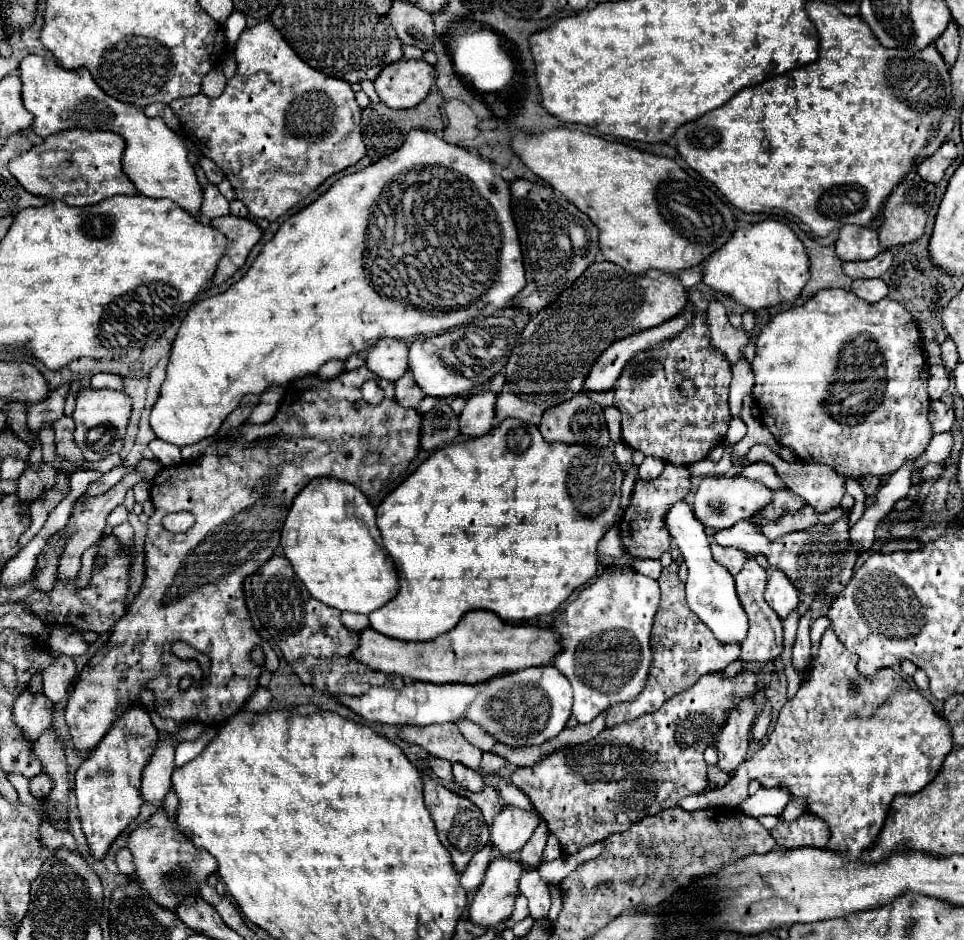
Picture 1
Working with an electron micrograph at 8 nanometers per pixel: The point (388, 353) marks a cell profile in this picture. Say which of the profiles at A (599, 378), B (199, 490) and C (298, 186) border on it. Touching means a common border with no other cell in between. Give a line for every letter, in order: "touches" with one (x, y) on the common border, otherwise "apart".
A: apart
B: touches (386, 381)
C: apart

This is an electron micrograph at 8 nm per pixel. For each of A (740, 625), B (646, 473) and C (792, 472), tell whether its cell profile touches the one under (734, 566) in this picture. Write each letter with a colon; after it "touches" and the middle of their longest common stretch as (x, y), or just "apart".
A: touches (724, 567)
B: apart
C: apart

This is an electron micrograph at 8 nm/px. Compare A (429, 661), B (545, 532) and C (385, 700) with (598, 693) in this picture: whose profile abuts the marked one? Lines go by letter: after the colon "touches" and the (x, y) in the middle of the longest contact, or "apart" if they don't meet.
A: touches (560, 642)
B: touches (591, 580)
C: touches (570, 684)

